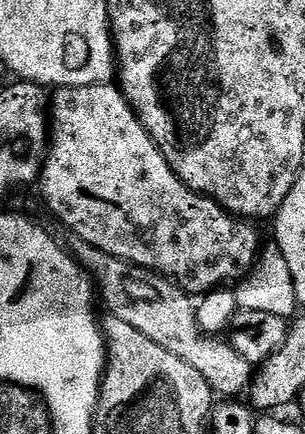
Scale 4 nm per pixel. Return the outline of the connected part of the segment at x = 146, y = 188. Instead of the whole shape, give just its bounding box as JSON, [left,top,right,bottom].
[39,83,259,294]

